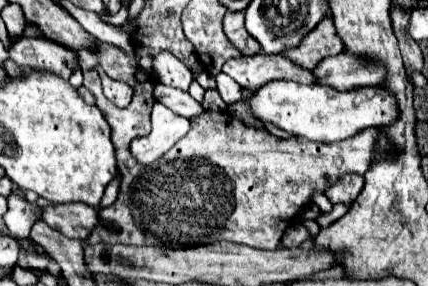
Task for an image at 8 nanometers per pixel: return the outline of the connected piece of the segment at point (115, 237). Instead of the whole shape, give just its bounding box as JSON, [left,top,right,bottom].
[78,42,379,249]

